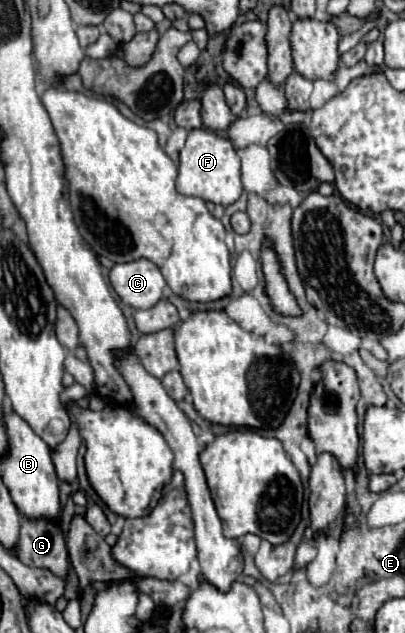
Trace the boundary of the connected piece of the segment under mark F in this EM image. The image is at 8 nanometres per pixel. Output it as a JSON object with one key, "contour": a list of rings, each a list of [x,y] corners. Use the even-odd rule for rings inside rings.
{"contour":[[[205,128],[191,130],[181,150],[177,190],[185,196],[195,196],[205,202],[213,202],[221,206],[233,204],[243,192],[241,160],[237,158],[237,150],[233,148],[233,144],[215,132],[213,134],[207,132]]]}

